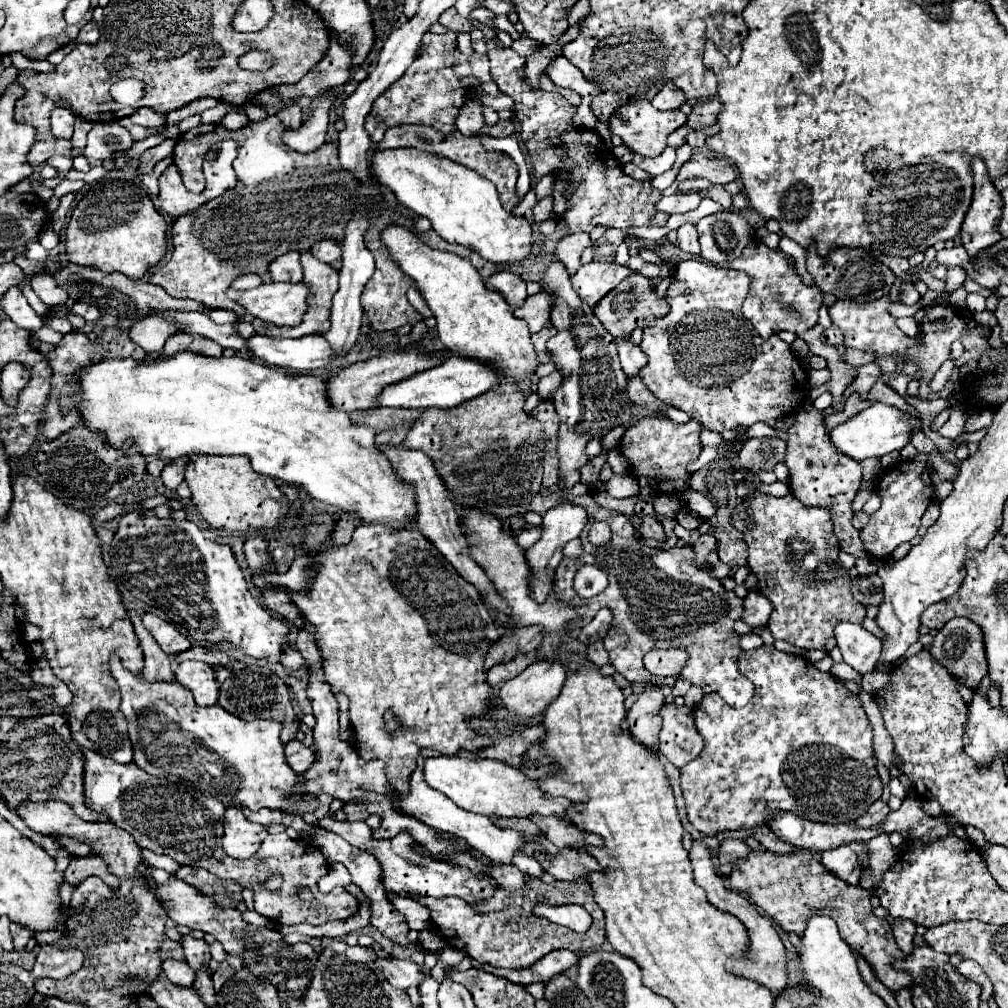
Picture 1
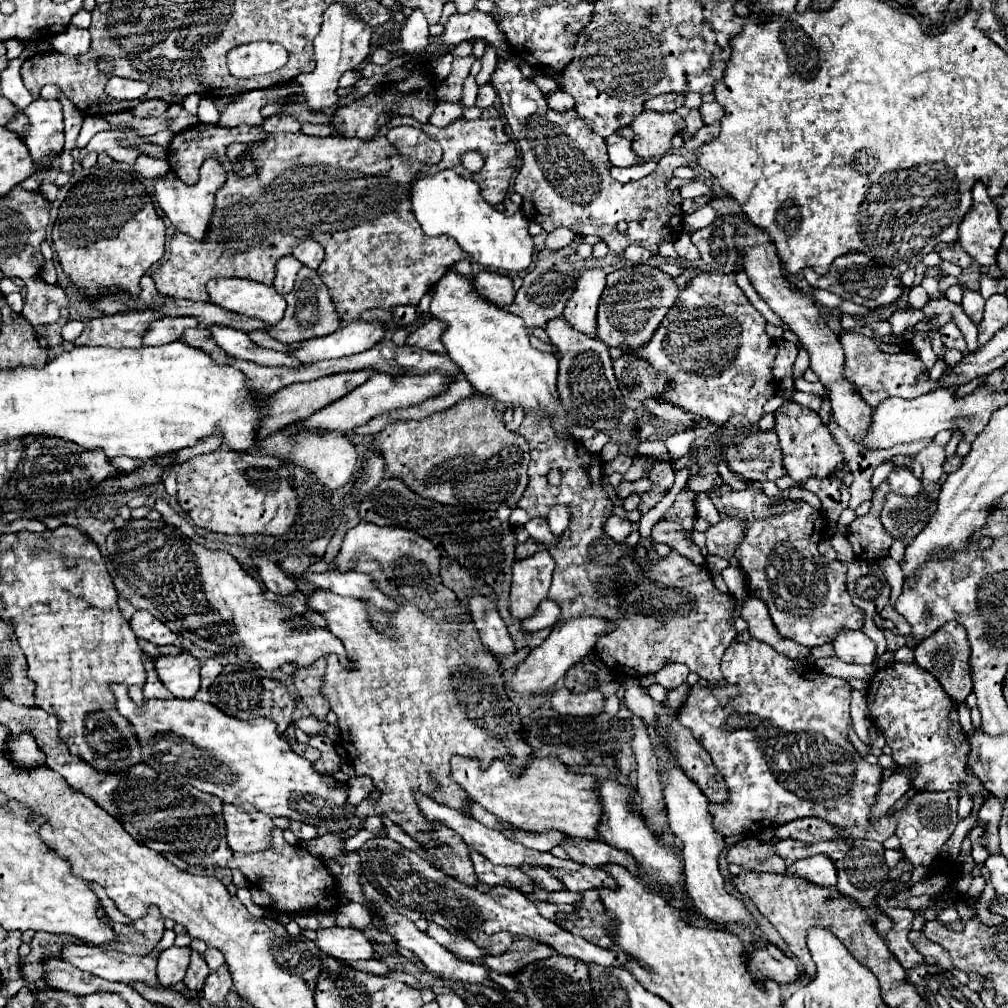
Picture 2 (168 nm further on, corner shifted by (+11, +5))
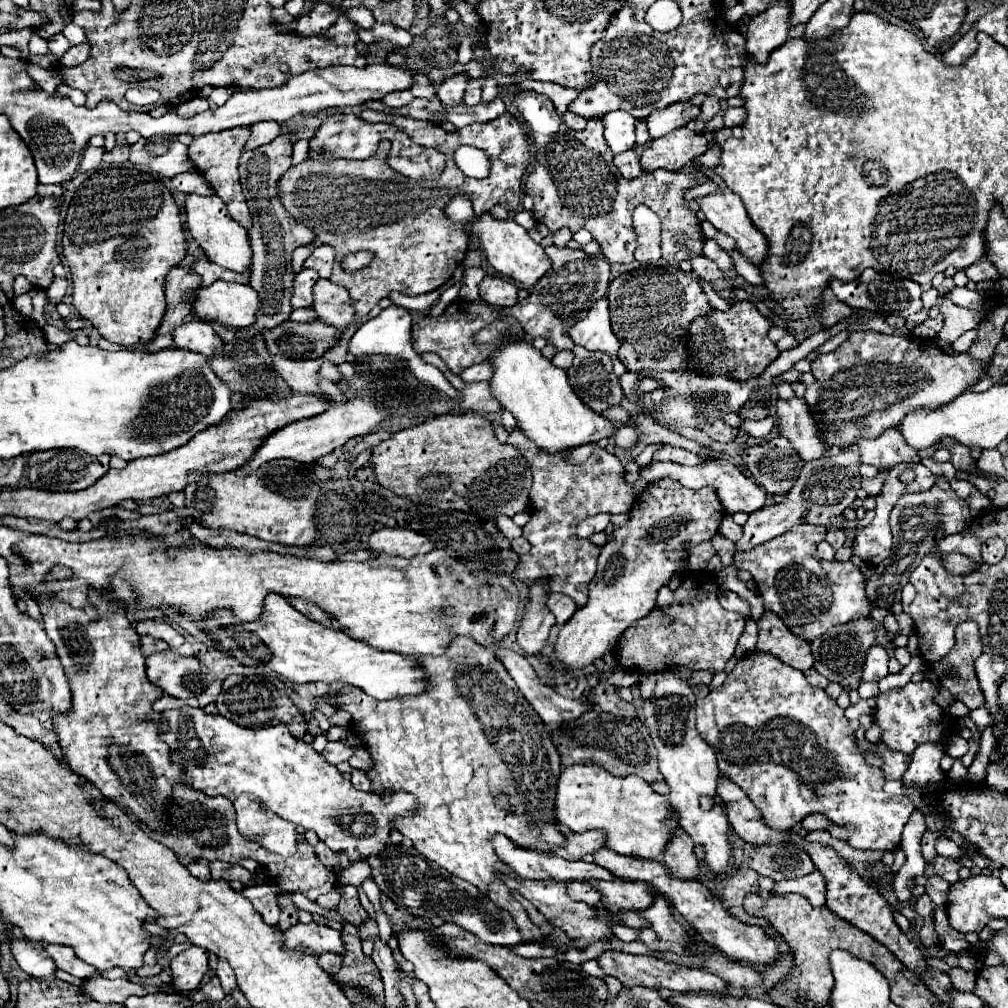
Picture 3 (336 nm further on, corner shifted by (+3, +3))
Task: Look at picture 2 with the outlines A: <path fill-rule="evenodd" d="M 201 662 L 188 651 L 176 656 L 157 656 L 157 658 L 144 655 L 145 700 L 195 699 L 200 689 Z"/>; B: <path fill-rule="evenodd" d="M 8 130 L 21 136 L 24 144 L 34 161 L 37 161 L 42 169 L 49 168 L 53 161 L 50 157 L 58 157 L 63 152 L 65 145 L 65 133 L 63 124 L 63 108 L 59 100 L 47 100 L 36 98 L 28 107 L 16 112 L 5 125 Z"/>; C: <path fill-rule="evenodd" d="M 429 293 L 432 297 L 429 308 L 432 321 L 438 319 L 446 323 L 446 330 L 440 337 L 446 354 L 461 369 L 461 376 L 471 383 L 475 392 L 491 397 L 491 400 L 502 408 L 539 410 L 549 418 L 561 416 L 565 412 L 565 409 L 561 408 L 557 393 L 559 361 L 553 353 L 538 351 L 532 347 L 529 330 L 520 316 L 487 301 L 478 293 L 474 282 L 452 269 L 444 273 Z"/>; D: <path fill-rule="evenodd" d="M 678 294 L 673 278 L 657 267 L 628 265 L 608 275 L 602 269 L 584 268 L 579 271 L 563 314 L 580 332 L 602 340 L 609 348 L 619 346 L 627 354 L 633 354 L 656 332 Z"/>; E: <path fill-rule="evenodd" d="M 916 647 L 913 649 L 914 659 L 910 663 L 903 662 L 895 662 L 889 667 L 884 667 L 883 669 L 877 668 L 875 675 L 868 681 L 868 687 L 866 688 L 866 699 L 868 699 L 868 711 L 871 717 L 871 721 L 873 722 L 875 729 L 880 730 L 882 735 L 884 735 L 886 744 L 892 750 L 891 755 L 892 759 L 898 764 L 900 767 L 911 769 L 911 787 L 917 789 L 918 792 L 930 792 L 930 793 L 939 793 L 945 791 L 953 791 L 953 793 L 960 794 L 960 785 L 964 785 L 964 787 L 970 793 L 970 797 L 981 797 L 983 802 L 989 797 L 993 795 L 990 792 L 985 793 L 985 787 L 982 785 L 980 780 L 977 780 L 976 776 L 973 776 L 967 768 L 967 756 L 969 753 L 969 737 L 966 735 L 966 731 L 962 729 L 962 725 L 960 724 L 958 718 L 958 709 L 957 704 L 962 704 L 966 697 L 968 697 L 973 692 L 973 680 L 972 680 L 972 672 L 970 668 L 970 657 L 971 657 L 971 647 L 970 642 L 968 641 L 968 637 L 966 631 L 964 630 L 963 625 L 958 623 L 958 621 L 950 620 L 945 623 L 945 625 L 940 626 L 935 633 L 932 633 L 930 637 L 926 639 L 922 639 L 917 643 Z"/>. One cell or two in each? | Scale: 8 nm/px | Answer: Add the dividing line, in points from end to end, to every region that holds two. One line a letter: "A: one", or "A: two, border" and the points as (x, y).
A: two, border (154, 658), (153, 664), (156, 676), (173, 697)
B: two, border (23, 110), (22, 112), (29, 121), (29, 129), (22, 137)
C: one
D: two, border (607, 275), (596, 308), (595, 330), (597, 337)
E: two, border (912, 660), (925, 668), (939, 682), (943, 690), (957, 703)

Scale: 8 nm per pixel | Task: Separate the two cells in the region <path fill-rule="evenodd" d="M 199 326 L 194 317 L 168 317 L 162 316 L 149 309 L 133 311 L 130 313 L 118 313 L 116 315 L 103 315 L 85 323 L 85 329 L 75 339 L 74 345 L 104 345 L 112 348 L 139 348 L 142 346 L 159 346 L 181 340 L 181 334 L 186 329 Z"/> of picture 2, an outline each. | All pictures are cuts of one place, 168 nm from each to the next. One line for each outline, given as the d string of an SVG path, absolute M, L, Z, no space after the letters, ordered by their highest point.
M149 309L103 315L85 323L85 329L75 339L74 345L104 345L112 348L139 348L143 346L142 336L152 321L162 314Z
M163 316L152 321L142 336L143 346L159 346L181 340L186 329L199 326L194 317Z

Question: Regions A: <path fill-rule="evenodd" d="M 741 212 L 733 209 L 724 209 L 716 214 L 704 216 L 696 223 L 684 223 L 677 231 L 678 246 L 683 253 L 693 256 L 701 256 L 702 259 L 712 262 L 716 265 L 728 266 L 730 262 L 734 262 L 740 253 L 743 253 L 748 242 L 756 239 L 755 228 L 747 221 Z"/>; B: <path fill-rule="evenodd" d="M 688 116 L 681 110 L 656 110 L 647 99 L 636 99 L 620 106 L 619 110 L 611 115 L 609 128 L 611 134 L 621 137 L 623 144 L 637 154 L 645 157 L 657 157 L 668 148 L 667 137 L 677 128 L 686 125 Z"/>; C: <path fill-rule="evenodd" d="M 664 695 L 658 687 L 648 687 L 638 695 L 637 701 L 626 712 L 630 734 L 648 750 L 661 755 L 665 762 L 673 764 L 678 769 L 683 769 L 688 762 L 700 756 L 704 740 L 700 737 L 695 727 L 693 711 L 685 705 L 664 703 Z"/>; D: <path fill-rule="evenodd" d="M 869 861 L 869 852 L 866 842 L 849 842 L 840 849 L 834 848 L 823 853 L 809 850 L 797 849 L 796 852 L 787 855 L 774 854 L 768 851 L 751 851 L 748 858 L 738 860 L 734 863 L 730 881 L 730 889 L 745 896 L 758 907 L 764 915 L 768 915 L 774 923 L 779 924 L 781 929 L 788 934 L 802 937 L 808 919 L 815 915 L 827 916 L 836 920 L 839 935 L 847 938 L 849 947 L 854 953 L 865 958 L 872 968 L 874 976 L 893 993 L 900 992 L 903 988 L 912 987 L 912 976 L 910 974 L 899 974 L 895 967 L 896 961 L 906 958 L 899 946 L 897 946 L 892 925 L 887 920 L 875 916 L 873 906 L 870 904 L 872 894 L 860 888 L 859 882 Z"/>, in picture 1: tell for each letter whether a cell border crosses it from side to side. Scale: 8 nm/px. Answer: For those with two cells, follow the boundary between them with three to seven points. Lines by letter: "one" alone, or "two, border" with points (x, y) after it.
A: two, border (696, 225), (698, 240), (700, 255)
B: one
C: two, border (663, 702), (659, 712), (661, 725), (658, 734), (658, 749), (660, 754)
D: two, border (821, 853), (819, 861), (829, 871), (850, 885), (857, 885)

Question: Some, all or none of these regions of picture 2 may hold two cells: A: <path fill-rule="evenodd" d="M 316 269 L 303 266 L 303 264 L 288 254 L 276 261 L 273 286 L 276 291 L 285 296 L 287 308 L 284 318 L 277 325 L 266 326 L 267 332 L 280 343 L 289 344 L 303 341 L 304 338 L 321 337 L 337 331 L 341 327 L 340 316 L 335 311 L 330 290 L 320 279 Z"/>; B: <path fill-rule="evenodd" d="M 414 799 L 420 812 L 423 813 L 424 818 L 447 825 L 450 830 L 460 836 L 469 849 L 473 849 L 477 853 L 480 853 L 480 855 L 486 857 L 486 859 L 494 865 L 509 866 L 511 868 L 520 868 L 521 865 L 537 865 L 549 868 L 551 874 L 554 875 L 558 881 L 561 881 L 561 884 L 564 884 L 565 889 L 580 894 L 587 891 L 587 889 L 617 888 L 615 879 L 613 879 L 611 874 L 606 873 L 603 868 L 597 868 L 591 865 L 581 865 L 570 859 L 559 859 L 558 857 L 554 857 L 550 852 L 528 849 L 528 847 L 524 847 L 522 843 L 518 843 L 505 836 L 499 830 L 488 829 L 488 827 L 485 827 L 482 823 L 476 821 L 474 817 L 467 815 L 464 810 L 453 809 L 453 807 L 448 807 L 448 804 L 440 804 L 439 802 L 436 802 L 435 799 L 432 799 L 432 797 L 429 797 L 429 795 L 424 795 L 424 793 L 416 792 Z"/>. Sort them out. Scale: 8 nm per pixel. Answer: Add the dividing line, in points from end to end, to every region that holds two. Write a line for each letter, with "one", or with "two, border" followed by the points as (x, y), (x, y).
A: two, border (303, 266), (297, 272), (295, 281), (285, 296)
B: two, border (581, 865), (575, 870), (562, 867), (549, 868)

